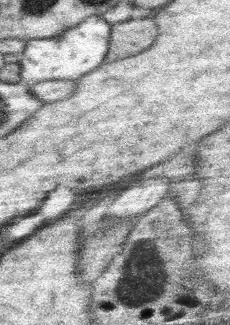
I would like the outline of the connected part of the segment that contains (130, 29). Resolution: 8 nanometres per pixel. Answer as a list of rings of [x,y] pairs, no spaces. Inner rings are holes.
[[[130,19],[111,25],[109,50],[105,61],[117,61],[148,49],[158,37],[155,19]]]

